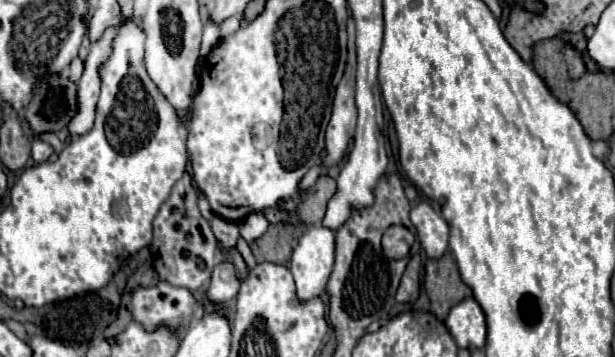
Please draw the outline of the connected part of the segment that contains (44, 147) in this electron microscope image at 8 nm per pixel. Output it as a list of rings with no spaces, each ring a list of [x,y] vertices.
[[[37,141],[33,143],[33,161],[35,163],[43,163],[47,161],[47,157],[53,153],[53,147],[49,143],[43,143],[43,141]]]

